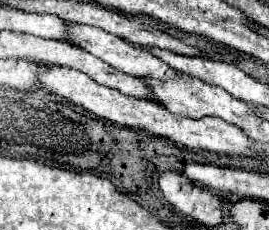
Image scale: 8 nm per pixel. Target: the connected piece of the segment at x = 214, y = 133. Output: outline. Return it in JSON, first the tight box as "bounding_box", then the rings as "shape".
{"bounding_box":[41,65,252,155],"shape":[[[51,65],[49,71],[41,77],[43,87],[47,87],[49,91],[71,99],[73,103],[83,105],[87,111],[95,113],[97,117],[103,117],[107,121],[113,121],[121,127],[133,127],[133,129],[143,129],[155,137],[163,137],[173,141],[179,147],[189,147],[189,149],[203,149],[203,151],[211,151],[211,153],[223,153],[223,155],[243,154],[246,150],[252,149],[251,140],[246,134],[235,125],[221,121],[217,117],[203,117],[203,119],[189,119],[189,117],[179,117],[169,113],[163,105],[157,105],[153,101],[147,99],[133,99],[127,95],[121,95],[117,89],[111,87],[103,87],[97,81],[89,79],[85,73],[75,71],[75,69],[67,69],[67,67],[55,67]]]}

